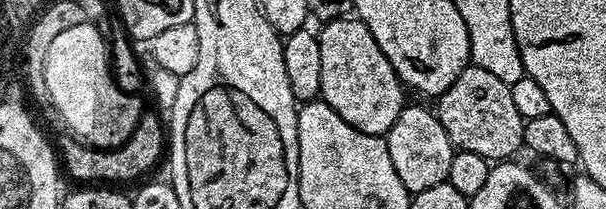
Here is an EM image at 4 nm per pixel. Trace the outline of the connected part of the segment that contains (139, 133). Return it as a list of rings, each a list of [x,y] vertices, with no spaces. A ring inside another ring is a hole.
[[[149,112],[142,113],[137,126],[127,136],[127,140],[120,146],[112,148],[98,148],[90,146],[87,142],[82,142],[76,136],[68,136],[55,142],[55,150],[59,155],[60,165],[74,178],[77,184],[121,184],[117,182],[133,182],[144,179],[148,170],[153,170],[157,166],[157,161],[162,161],[167,150],[167,126],[155,115]]]

